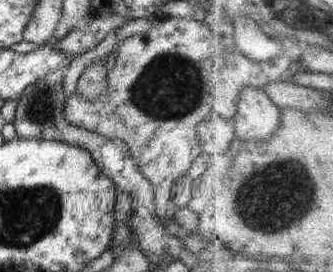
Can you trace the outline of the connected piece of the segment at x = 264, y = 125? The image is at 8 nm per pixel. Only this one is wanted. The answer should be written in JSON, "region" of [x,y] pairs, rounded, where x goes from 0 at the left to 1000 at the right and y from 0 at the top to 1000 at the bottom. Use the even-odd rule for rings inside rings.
{"region":[[[784,320],[730,327],[718,364],[718,404],[703,434],[715,529],[745,511],[811,511],[841,482],[853,445],[850,397]]]}

